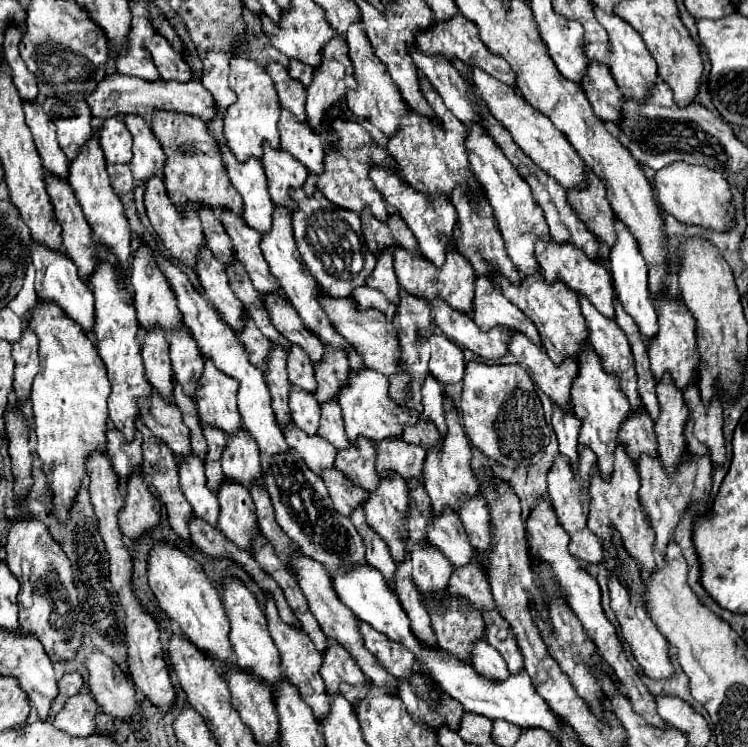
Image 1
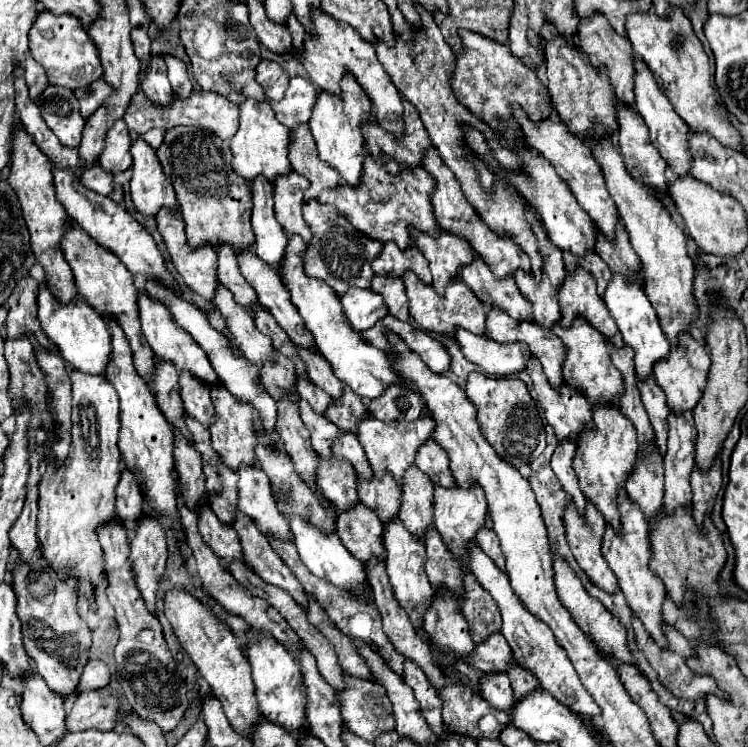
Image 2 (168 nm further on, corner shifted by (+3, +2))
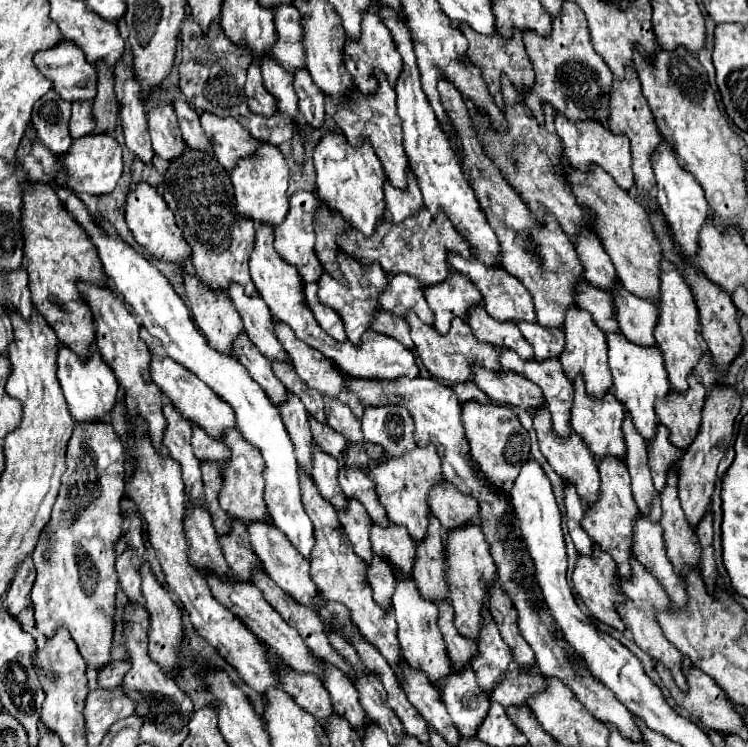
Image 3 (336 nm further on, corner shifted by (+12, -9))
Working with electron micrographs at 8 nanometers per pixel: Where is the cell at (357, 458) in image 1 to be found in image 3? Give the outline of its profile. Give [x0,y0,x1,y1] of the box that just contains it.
[370,523,416,575]

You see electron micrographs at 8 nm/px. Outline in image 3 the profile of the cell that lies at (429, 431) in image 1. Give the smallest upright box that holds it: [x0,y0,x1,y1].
[428,479,478,531]

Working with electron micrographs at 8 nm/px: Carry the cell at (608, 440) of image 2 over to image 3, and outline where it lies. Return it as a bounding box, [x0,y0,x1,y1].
[582,457,638,577]

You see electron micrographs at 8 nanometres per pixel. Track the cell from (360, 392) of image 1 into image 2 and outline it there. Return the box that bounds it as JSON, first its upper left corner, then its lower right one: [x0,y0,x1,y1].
[357,416,435,480]

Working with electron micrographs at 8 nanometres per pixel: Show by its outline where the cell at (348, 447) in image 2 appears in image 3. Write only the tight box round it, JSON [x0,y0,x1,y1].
[338,467,388,525]

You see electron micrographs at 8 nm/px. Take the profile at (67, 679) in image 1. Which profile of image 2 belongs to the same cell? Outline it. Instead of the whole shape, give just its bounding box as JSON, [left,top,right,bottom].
[77,660,111,692]

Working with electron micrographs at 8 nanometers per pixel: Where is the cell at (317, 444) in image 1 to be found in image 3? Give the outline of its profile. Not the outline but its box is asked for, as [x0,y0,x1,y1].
[338,499,372,563]

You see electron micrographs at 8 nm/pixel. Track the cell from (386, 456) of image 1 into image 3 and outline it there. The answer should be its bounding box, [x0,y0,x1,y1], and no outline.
[412,515,448,599]

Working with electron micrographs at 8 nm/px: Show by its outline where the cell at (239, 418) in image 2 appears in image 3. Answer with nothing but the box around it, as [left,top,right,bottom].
[220,429,268,523]

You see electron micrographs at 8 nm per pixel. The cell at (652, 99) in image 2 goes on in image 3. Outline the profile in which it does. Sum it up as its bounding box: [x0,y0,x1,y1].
[652,137,710,259]

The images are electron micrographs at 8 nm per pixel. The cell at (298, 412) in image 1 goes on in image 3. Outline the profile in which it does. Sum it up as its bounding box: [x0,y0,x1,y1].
[312,443,346,509]

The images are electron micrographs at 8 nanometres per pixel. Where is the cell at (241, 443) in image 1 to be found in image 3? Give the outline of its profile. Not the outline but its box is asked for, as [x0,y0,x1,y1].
[248,521,322,605]

